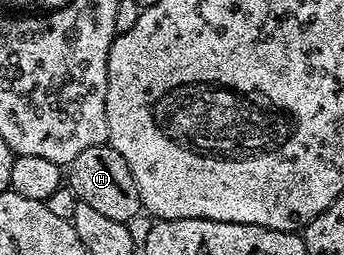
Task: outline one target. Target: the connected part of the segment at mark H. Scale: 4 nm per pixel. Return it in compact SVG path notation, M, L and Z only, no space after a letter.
M110 145L86 148L86 152L78 152L72 162L66 166L66 184L74 192L77 202L90 204L101 216L109 220L131 223L136 213L141 213L138 184L134 184L134 176L130 176L130 168L126 168L126 160L118 156L118 152Z

